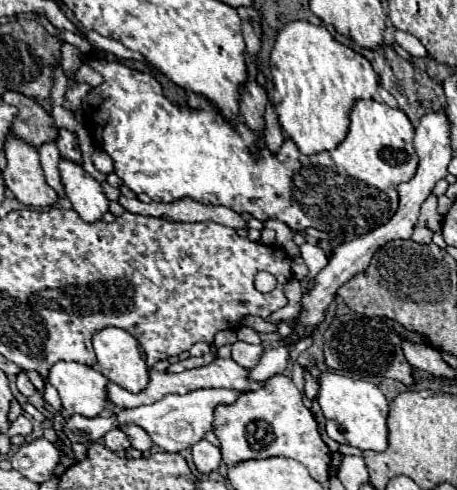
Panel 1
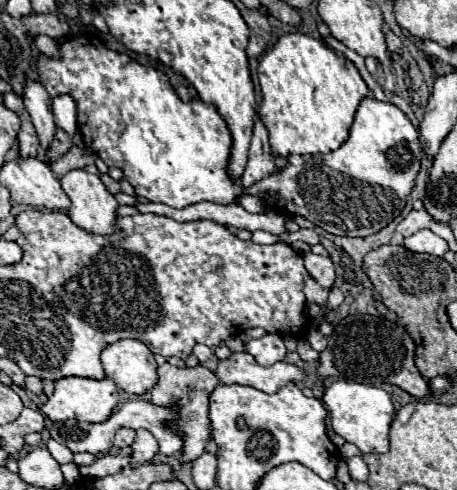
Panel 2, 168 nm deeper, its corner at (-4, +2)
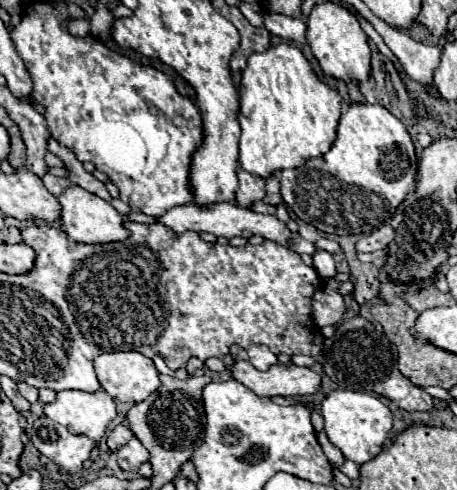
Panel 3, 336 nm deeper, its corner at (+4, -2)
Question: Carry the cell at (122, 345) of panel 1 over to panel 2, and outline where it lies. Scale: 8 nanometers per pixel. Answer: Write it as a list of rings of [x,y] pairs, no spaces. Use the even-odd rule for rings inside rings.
[[[122,339],[102,351],[102,365],[122,391],[144,395],[158,383],[156,361],[152,351],[136,339]]]

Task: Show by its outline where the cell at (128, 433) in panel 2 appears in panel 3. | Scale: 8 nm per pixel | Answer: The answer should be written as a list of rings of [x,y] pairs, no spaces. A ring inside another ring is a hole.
[[[116,425],[112,431],[110,431],[110,435],[108,435],[108,439],[106,439],[106,443],[108,443],[108,447],[112,449],[112,451],[116,451],[116,449],[120,449],[122,445],[126,445],[130,439],[132,439],[132,431],[130,431],[130,427],[126,427],[126,425]]]

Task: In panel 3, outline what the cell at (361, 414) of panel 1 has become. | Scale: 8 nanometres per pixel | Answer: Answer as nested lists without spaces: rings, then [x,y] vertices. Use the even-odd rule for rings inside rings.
[[[330,391],[320,405],[320,413],[324,417],[324,431],[328,439],[344,453],[346,459],[362,465],[374,459],[390,431],[392,431],[392,411],[372,393],[358,393],[358,391]]]

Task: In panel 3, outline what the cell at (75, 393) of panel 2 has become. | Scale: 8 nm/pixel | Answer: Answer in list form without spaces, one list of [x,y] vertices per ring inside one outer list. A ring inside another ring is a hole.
[[[58,391],[56,393],[56,401],[46,403],[44,405],[44,415],[60,425],[66,425],[68,431],[72,433],[84,433],[90,439],[102,441],[106,435],[106,427],[110,425],[110,421],[116,417],[116,407],[114,407],[114,399],[104,391],[96,391],[96,393],[84,393],[84,391]]]

